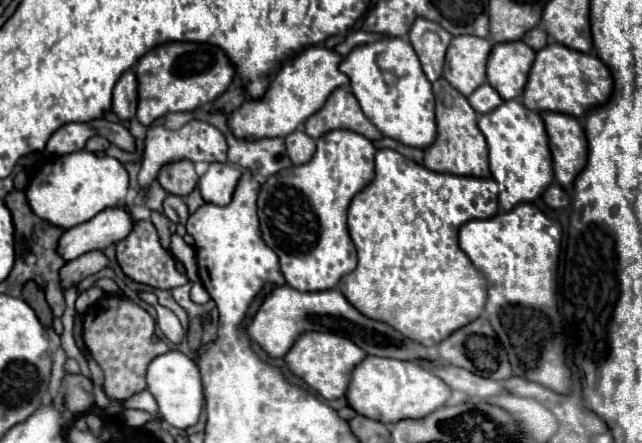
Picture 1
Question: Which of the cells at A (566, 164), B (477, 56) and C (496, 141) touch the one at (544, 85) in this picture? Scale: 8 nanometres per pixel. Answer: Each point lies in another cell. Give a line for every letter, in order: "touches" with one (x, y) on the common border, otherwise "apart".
A: touches (561, 113)
B: apart
C: touches (528, 107)

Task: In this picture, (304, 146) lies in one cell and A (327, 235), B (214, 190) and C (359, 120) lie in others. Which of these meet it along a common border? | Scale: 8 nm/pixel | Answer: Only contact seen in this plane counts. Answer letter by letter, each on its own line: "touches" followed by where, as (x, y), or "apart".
A: touches (310, 157)
B: apart
C: touches (307, 134)

